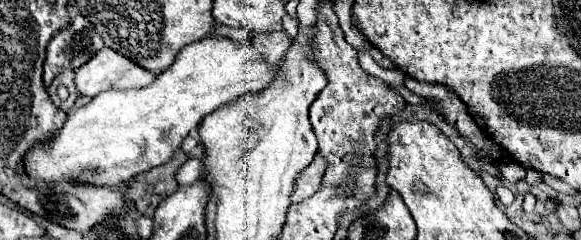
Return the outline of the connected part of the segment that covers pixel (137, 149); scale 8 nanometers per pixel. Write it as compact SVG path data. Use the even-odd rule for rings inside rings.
M206 36L184 46L174 64L160 72L152 84L138 90L100 92L86 106L72 110L64 128L48 144L36 144L26 154L26 172L48 184L78 180L118 186L140 172L166 164L204 116L240 96L258 96L274 84L280 70L280 64L270 64L250 44L238 44L226 36Z

